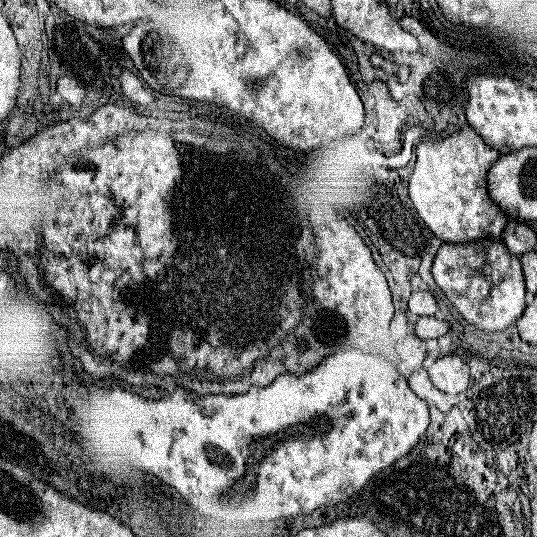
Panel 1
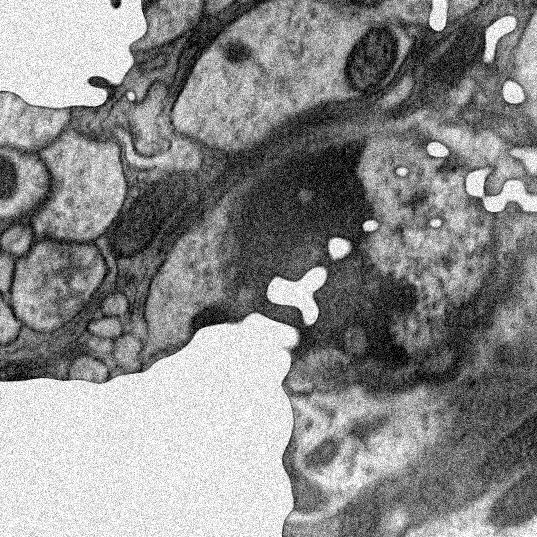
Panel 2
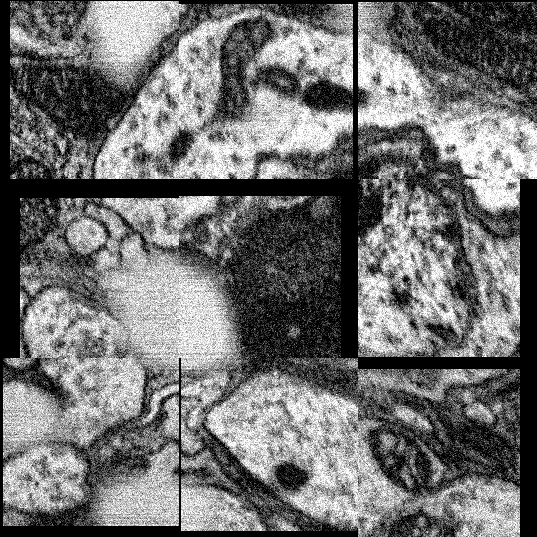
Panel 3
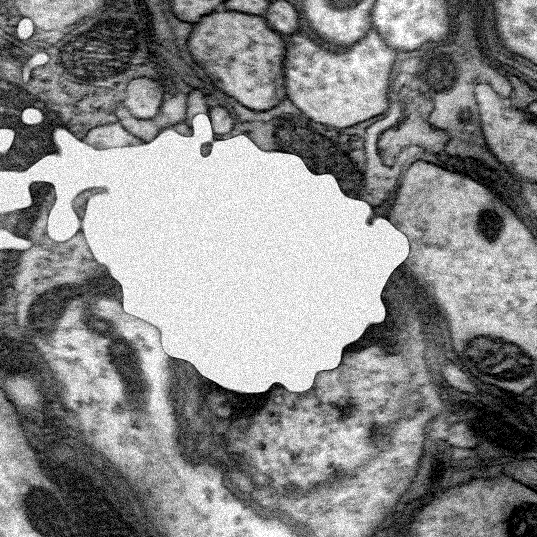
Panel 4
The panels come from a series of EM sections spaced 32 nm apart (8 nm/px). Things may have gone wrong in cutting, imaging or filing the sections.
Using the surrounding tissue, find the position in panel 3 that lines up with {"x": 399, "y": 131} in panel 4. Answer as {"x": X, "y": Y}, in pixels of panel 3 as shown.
{"x": 168, "y": 415}

